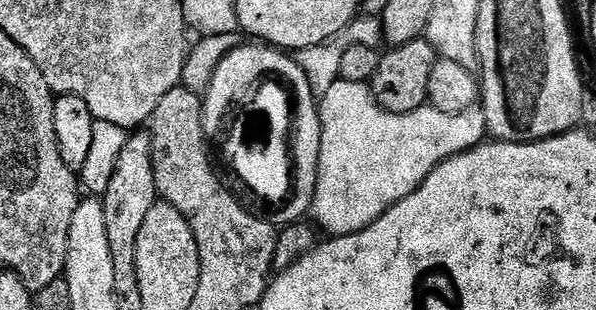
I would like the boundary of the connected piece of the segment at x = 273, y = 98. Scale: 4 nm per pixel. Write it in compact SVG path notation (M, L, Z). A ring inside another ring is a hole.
M241 44L221 60L203 98L203 133L216 151L223 150L232 172L247 185L252 200L260 206L262 217L282 228L300 221L311 209L321 152L319 104L305 72L301 72L290 53L266 44L251 45L255 46ZM223 101L227 101L223 110L215 114L215 102Z

